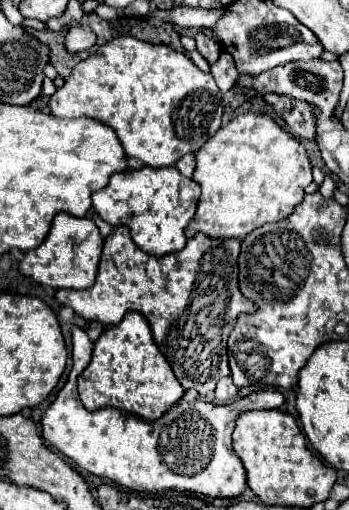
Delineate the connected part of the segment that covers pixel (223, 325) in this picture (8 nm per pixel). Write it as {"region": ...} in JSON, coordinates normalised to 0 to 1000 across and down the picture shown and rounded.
{"region":[[[338,443],[304,467],[269,561],[258,561],[246,569],[160,569],[160,588],[183,600],[201,600],[235,624],[281,627],[298,639],[338,635],[367,608],[401,612],[430,631],[441,671],[453,675],[458,690],[476,698],[476,706],[487,710],[516,753],[533,765],[556,761],[556,765],[567,765],[573,776],[590,776],[590,773],[613,769],[630,741],[659,737],[653,698],[648,698],[648,667],[653,667],[659,647],[670,643],[682,616],[728,608],[728,596],[716,588],[705,588],[693,580],[693,573],[682,569],[682,518],[676,518],[682,498],[688,498],[682,471],[596,467],[590,459],[567,455],[556,467],[544,467],[533,475],[527,490],[516,490],[516,494],[476,498],[470,506],[430,502],[384,478],[372,451],[361,443]]]}

